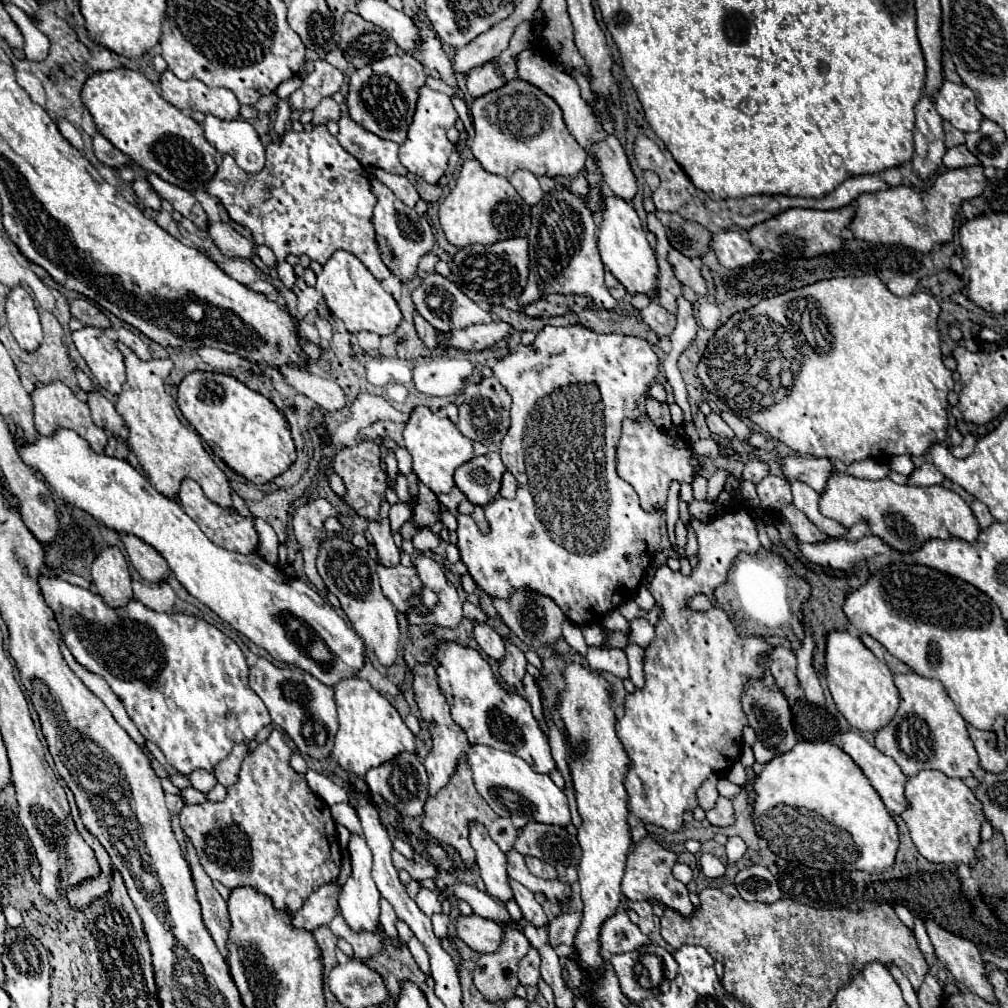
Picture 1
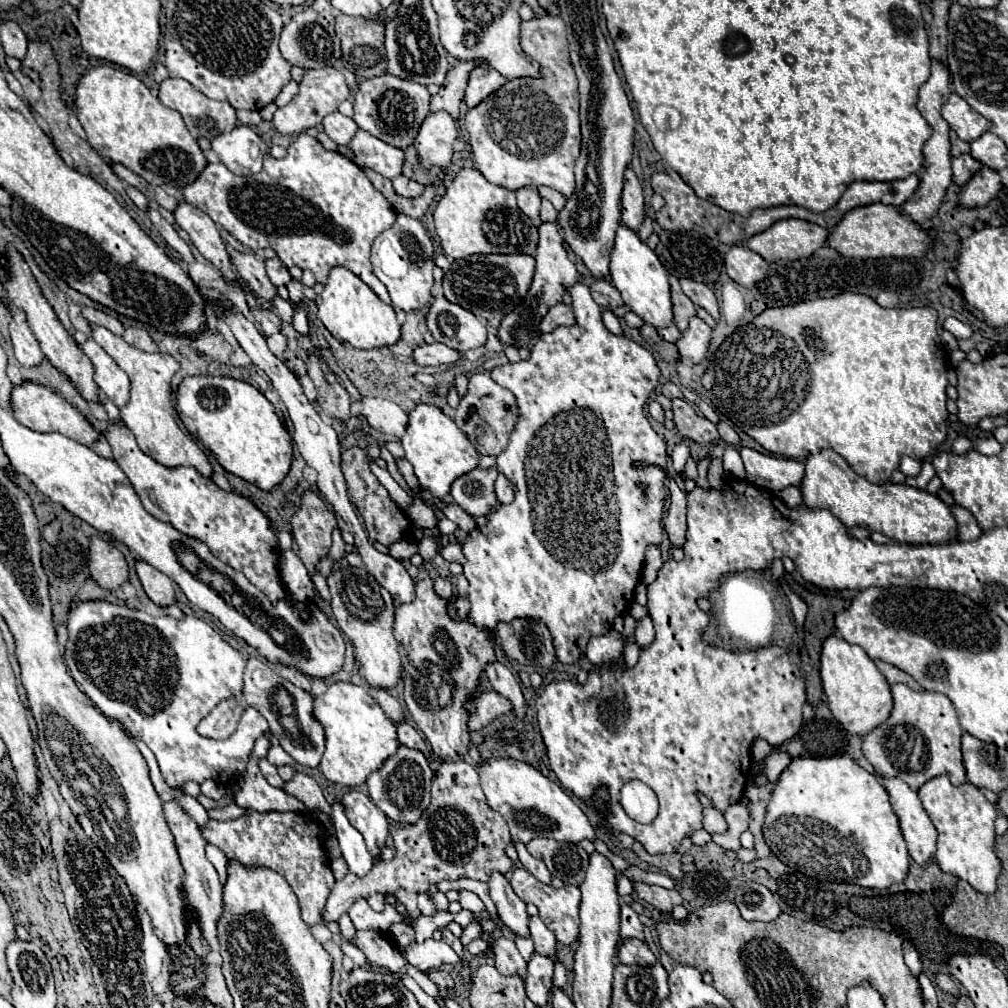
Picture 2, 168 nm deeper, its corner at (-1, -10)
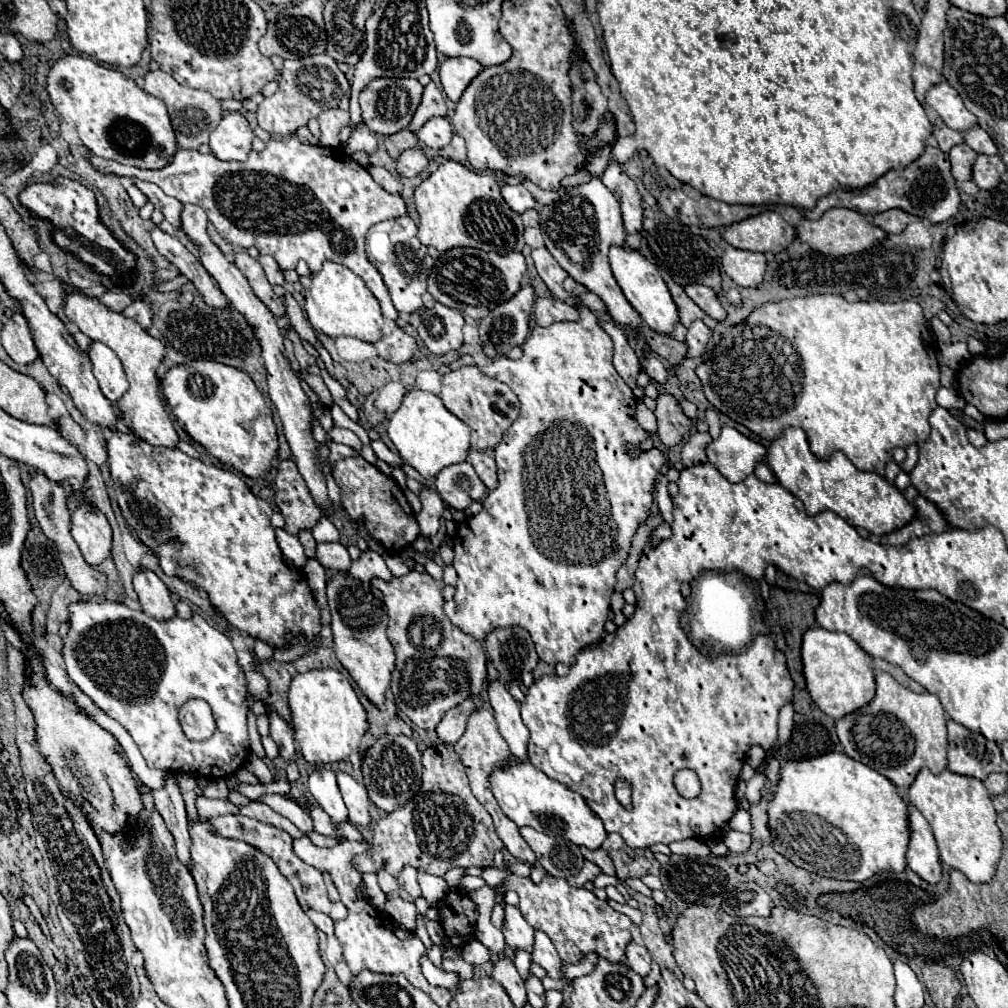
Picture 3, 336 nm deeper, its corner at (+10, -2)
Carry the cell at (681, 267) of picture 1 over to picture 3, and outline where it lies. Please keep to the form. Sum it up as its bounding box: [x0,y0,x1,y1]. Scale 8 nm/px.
[684,285,724,321]

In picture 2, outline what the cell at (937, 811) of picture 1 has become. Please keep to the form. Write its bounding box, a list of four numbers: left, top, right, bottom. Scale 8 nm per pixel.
[919,775,1001,893]

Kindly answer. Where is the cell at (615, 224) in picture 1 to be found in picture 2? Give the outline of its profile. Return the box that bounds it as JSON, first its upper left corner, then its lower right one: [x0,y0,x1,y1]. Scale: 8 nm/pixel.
[611,225,673,329]

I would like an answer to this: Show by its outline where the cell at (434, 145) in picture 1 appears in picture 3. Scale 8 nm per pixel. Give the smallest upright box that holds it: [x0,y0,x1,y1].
[416,117,452,149]

